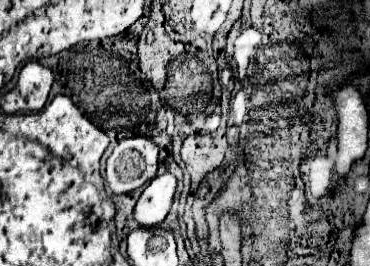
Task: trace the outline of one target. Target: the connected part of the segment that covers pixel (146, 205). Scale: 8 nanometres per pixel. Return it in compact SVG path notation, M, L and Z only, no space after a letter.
M162 174L156 176L142 192L136 208L134 208L134 220L140 226L158 226L170 212L174 194L176 194L176 176L174 174Z

